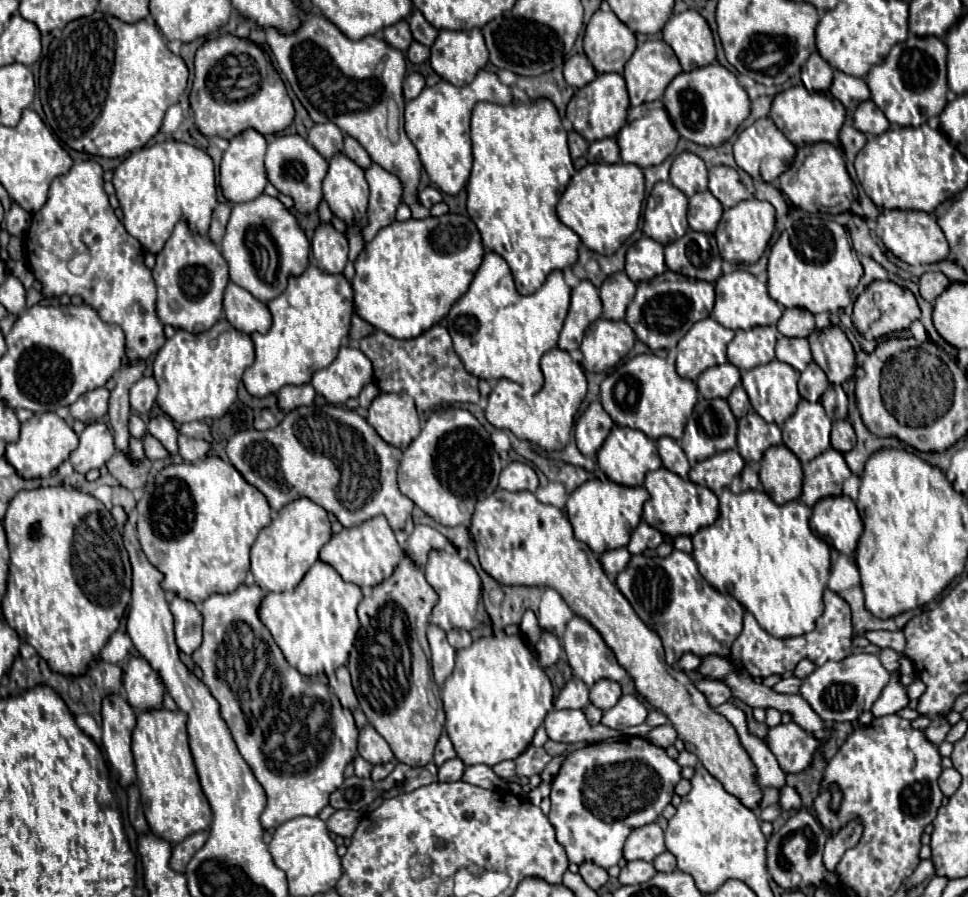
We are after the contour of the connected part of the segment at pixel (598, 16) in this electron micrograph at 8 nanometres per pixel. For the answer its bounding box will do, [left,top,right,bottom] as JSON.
[583,9,637,73]

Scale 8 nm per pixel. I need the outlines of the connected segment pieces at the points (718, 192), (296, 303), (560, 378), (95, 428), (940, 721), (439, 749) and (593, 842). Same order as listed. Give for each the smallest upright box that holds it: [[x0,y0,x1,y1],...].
[[709,165,751,209],[243,265,353,397],[485,347,587,451],[69,421,115,473],[925,717,951,745],[433,733,457,765],[549,735,681,869]]

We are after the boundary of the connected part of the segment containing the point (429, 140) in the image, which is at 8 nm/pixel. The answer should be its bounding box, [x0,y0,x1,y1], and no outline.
[405,69,513,195]

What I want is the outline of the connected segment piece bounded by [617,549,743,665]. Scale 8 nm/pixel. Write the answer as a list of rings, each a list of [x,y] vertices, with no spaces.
[[[673,549],[669,557],[647,559],[635,555],[625,571],[617,575],[617,587],[629,599],[637,615],[663,641],[667,663],[673,665],[683,653],[729,655],[729,649],[743,629],[743,607],[729,595],[715,591],[701,577],[689,553]]]

